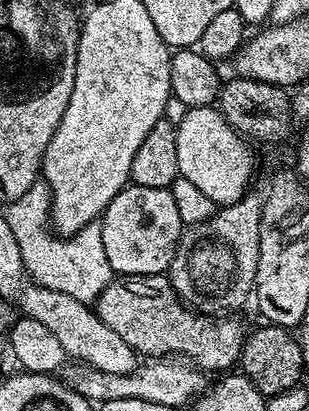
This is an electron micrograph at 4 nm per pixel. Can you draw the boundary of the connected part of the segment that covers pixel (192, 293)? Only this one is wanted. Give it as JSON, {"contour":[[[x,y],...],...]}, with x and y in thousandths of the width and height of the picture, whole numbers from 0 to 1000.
{"contour":[[[806,465],[767,494],[699,506],[696,521],[634,547],[595,555],[579,574],[579,599],[553,633],[547,681],[570,718],[595,742],[631,754],[644,766],[709,766],[725,757],[773,757],[816,720],[832,669],[832,620],[845,601],[845,523],[851,479]]]}

